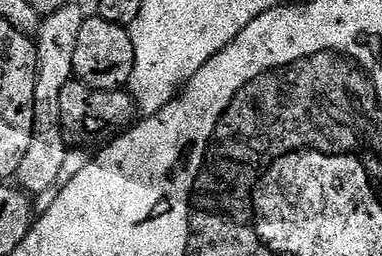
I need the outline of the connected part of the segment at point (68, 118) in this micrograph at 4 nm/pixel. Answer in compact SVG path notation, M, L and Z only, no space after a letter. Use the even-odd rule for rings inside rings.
M74 80L67 83L67 87L65 88L65 92L63 93L63 107L65 108L65 140L69 140L69 148L73 152L78 152L79 150L83 154L87 154L86 156L94 156L96 154L100 154L105 148L109 148L113 145L117 140L121 140L129 131L137 125L137 117L135 118L135 98L137 102L137 94L134 89L128 88L126 90L119 90L116 94L94 94L92 90L89 88L85 88L81 83L76 82Z

